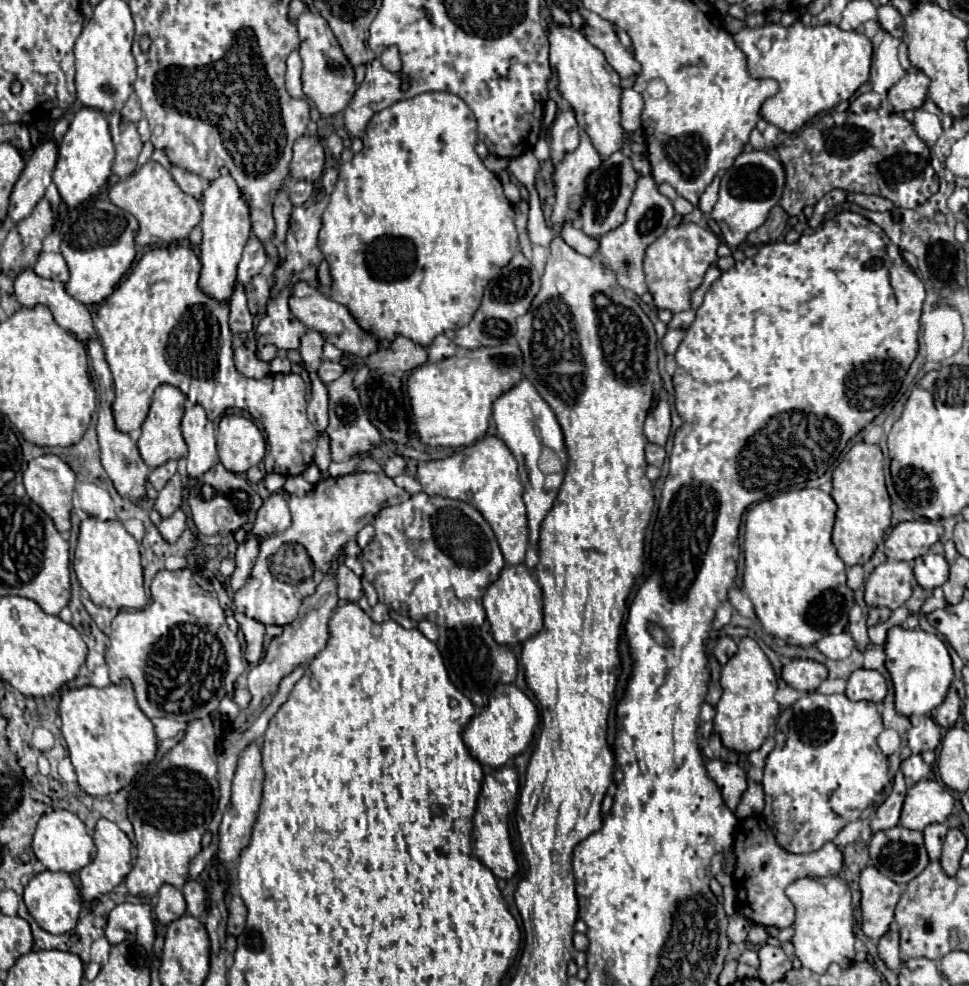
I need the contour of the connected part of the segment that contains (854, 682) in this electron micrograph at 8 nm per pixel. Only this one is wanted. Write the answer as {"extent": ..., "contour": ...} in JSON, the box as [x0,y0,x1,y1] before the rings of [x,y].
{"extent":[846,668,888,702],"contour":[[[860,668],[856,672],[852,672],[852,676],[848,678],[848,686],[846,686],[846,696],[850,700],[870,700],[870,702],[882,702],[884,696],[888,692],[886,680],[880,672],[876,670],[866,670]]]}

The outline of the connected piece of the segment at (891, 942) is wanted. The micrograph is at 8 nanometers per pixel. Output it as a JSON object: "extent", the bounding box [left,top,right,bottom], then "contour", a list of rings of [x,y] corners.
{"extent":[878,928,902,970],"contour":[[[890,928],[878,942],[878,954],[890,970],[898,970],[902,964],[900,946],[898,946],[898,930]]]}

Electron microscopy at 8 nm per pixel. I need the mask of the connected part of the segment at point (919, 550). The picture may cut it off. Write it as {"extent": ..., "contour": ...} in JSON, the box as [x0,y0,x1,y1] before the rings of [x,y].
{"extent":[886,522,942,562],"contour":[[[900,522],[886,538],[886,554],[894,560],[912,562],[924,556],[942,536],[942,526],[932,522]]]}

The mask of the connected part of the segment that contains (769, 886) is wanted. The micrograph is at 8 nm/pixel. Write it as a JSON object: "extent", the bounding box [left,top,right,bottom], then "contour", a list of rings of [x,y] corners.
{"extent":[732,816,842,928],"contour":[[[748,816],[740,820],[734,832],[732,852],[736,856],[736,868],[732,872],[734,890],[736,890],[736,908],[752,924],[788,928],[794,924],[794,906],[786,896],[786,888],[800,878],[822,878],[838,874],[842,870],[842,852],[832,844],[824,844],[816,852],[792,854],[778,846],[772,830],[766,826],[764,818]]]}

